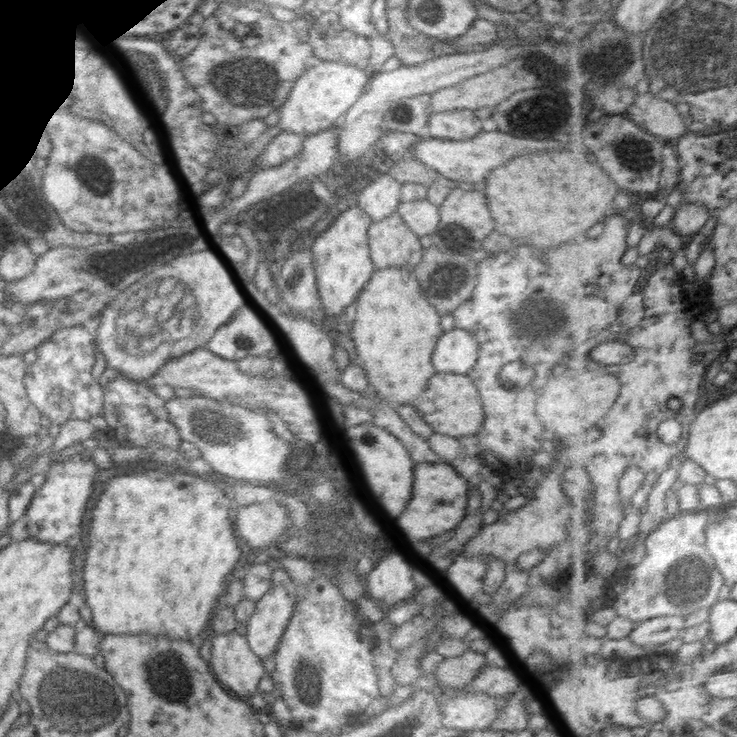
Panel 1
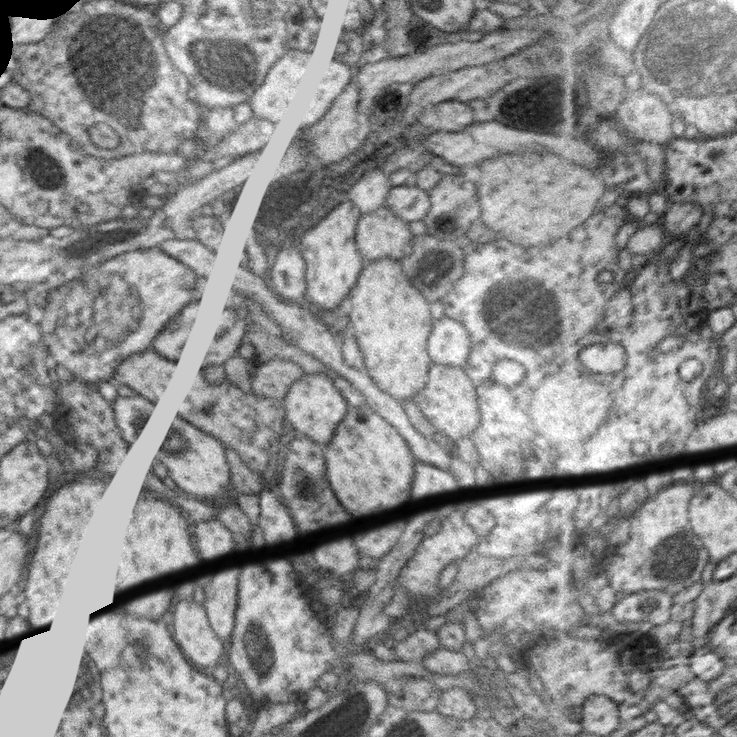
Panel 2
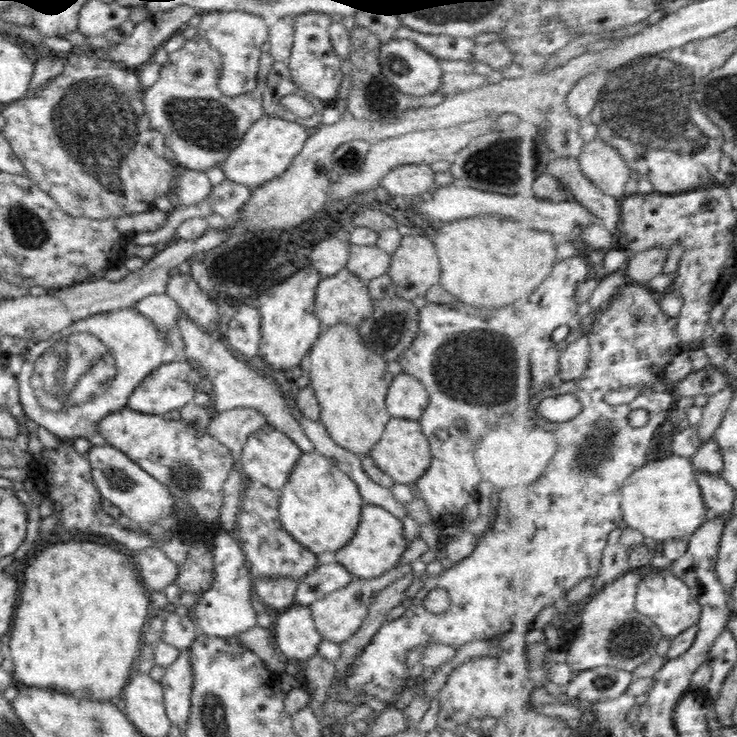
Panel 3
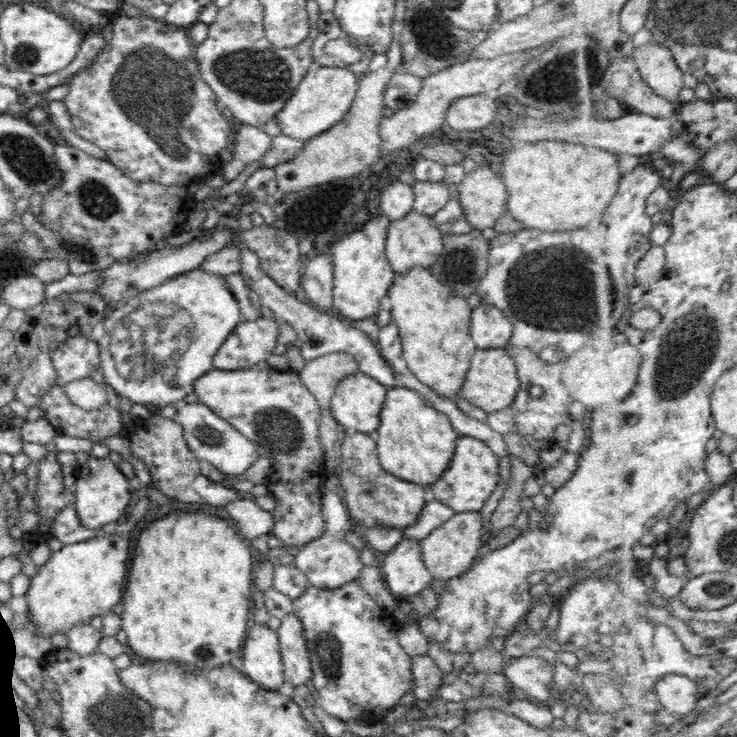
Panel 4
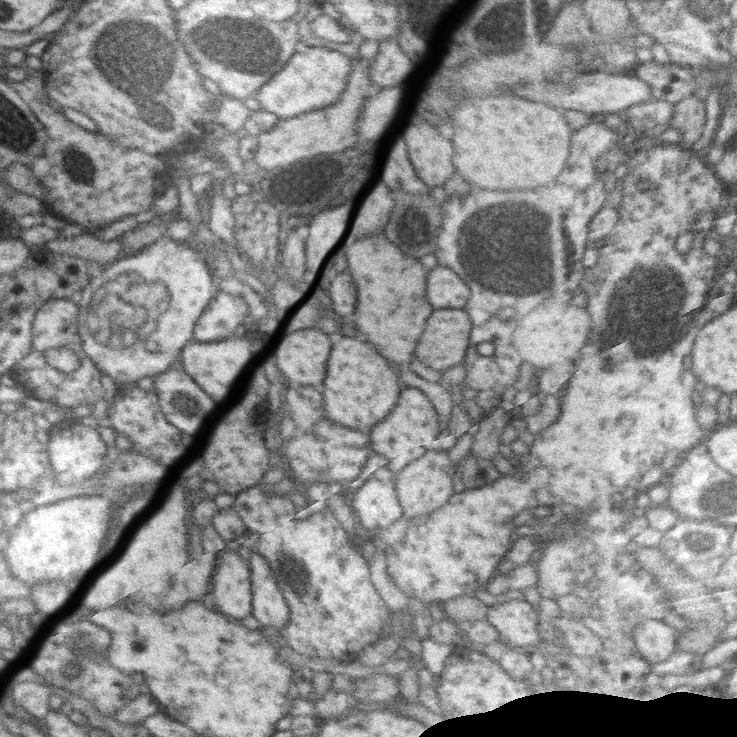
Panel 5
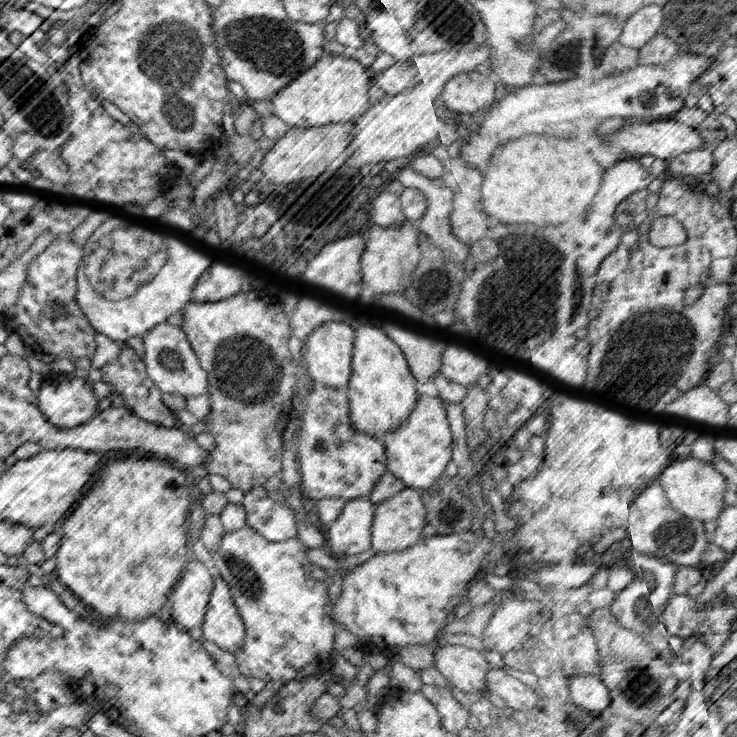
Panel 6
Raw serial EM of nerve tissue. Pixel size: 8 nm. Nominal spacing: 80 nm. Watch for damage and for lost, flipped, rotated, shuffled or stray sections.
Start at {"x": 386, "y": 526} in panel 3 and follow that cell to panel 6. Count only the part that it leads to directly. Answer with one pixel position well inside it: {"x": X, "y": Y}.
{"x": 420, "y": 451}

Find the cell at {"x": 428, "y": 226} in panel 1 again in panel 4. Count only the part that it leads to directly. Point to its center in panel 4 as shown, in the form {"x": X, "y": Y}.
{"x": 430, "y": 197}

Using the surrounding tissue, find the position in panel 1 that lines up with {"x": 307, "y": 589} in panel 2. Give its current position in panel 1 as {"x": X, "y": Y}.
{"x": 361, "y": 615}

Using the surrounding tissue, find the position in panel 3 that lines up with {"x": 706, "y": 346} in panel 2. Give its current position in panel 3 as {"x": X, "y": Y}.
{"x": 657, "y": 396}

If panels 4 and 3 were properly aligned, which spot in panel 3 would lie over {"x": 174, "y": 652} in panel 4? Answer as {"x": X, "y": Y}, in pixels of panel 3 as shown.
{"x": 58, "y": 689}

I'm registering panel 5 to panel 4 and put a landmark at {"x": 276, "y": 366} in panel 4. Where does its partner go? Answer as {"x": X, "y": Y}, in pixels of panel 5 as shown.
{"x": 254, "y": 336}

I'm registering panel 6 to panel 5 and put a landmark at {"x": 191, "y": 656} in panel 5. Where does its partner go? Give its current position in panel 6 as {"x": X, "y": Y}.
{"x": 139, "y": 662}

